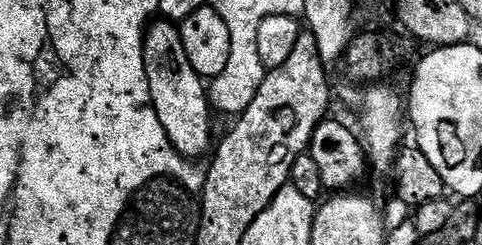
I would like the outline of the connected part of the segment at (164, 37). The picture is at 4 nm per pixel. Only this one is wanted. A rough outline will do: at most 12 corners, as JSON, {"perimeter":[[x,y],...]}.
{"perimeter":[[151,22],[144,69],[152,105],[187,161],[210,147],[208,87],[182,32]]}

